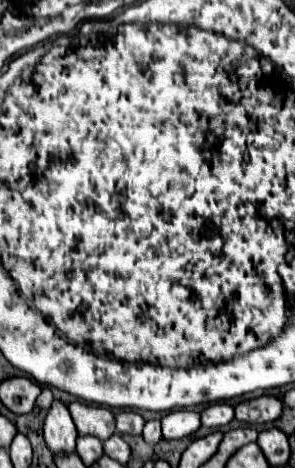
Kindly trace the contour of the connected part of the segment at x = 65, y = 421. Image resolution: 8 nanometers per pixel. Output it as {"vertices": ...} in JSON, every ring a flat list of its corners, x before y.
{"vertices":[[53,400,51,408,47,412,43,436,45,436,45,442,51,452,59,452,59,450,73,452,75,450,75,440,79,434,75,432,71,414,61,400]]}

